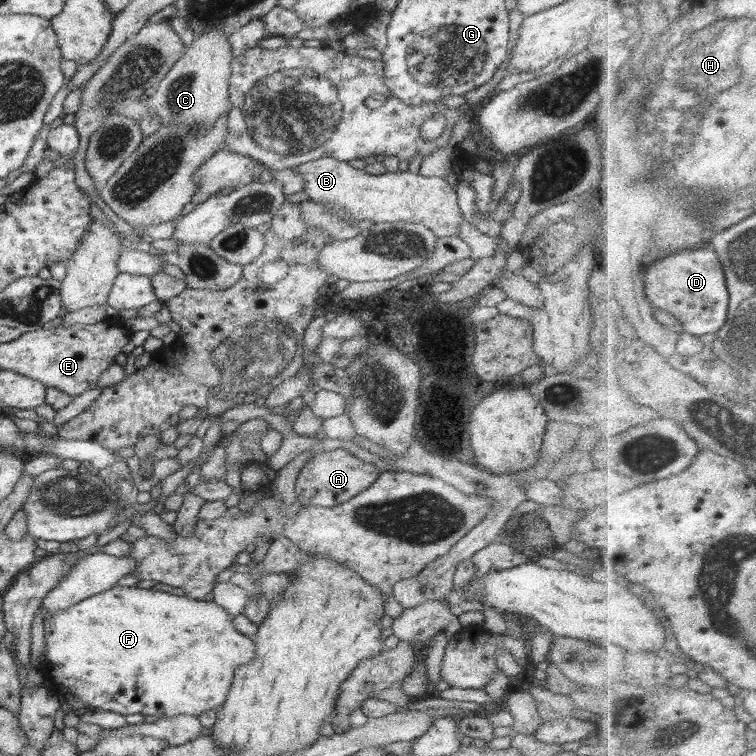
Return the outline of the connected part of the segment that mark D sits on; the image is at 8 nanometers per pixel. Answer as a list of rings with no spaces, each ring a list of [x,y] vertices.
[[[710,245],[681,250],[656,262],[646,272],[645,287],[648,298],[662,310],[677,316],[684,323],[685,332],[690,334],[718,334],[730,318],[731,290],[727,270],[716,249]]]

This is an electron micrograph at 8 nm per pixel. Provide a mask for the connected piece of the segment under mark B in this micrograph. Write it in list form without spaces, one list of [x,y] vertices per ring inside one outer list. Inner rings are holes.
[[[322,157],[305,162],[295,168],[304,179],[304,194],[310,201],[323,204],[329,202],[337,208],[341,219],[372,220],[372,222],[415,222],[434,232],[437,238],[456,236],[464,220],[458,205],[456,189],[445,178],[422,176],[398,170],[385,174],[369,174],[356,169],[347,162],[332,157]]]

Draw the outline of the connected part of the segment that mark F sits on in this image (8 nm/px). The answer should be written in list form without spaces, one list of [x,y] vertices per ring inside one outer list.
[[[116,586],[110,590],[101,592],[85,598],[82,602],[70,606],[67,610],[61,610],[44,620],[45,628],[45,649],[44,665],[39,668],[39,672],[50,682],[52,690],[62,699],[65,694],[74,694],[84,704],[88,705],[92,711],[107,710],[128,716],[128,714],[144,714],[145,716],[157,716],[166,718],[178,716],[179,714],[189,714],[199,716],[207,710],[212,710],[224,704],[230,685],[235,676],[236,668],[252,662],[255,657],[254,640],[244,636],[235,629],[233,616],[226,610],[218,606],[214,601],[196,600],[188,598],[186,595],[178,596],[160,590],[142,589],[134,586]]]

